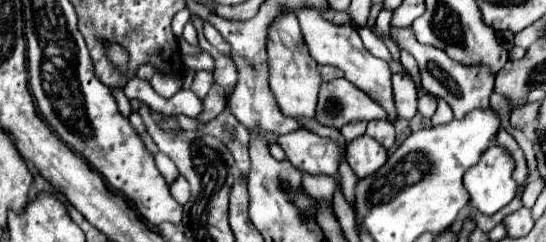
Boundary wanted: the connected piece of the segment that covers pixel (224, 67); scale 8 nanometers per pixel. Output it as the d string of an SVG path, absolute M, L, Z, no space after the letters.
M193 19L193 25L195 25L197 33L199 33L199 47L205 49L207 53L211 53L213 59L215 59L215 65L217 65L217 71L213 73L215 83L221 85L221 87L225 87L225 89L227 89L227 87L235 87L235 85L237 85L237 67L235 67L235 61L233 61L231 57L219 53L219 51L203 37L203 25L201 25L199 19Z

